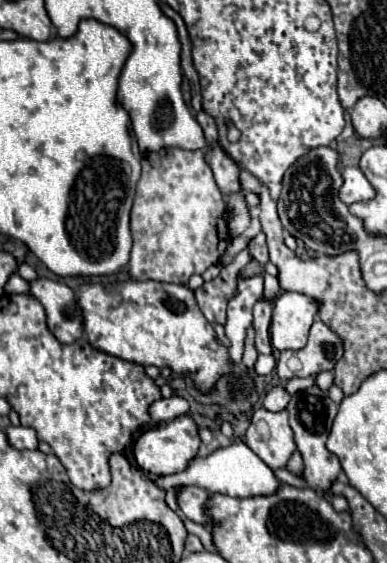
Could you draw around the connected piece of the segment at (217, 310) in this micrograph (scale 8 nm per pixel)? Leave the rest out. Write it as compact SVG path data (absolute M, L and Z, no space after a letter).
M247 250L241 251L232 264L224 266L220 270L220 274L210 280L204 282L200 288L194 290L198 306L202 310L202 314L206 316L208 322L212 324L224 324L226 322L226 306L228 300L236 294L236 274L250 262L251 258Z

